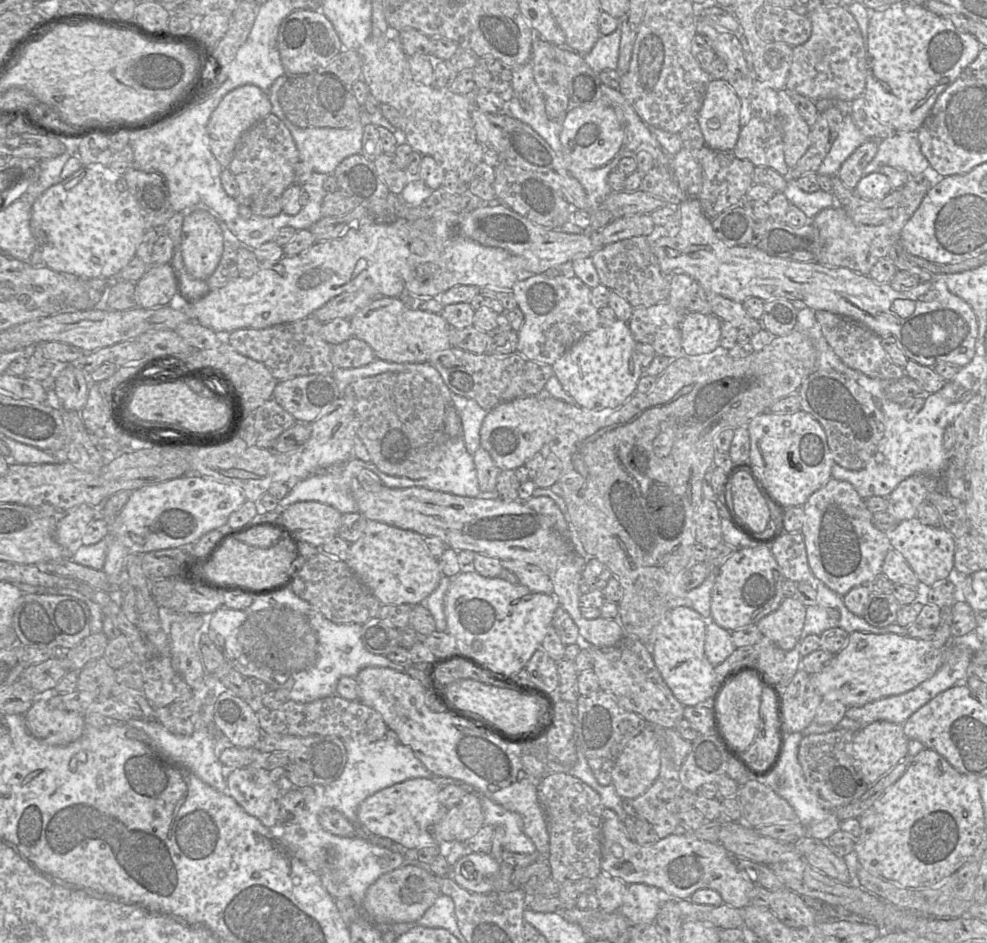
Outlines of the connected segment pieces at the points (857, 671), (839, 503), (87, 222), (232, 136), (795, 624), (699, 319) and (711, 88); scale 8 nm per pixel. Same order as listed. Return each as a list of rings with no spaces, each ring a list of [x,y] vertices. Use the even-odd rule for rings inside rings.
[[[852,632],[847,645],[836,654],[833,665],[824,672],[812,674],[811,682],[828,701],[840,701],[846,707],[861,707],[885,697],[906,693],[932,677],[943,664],[947,649],[948,646],[935,646],[933,640],[913,638],[906,634]]]
[[[830,478],[820,489],[815,491],[803,505],[803,535],[808,565],[815,578],[829,589],[843,597],[852,588],[866,585],[881,572],[888,551],[892,548],[888,533],[878,529],[872,521],[872,513],[864,499],[847,481]]]
[[[91,163],[83,165],[37,198],[31,210],[31,230],[46,267],[79,278],[115,280],[135,256],[146,232],[146,219],[123,175],[108,165]]]
[[[246,84],[237,87],[221,99],[208,121],[207,137],[209,148],[223,169],[228,169],[243,134],[271,113],[272,105],[267,91],[256,85]]]
[[[784,597],[779,607],[760,619],[756,626],[764,638],[789,651],[800,642],[805,614],[806,606],[798,599]]]
[[[688,312],[680,324],[681,347],[687,355],[708,355],[722,352],[720,348],[722,320],[713,314]]]
[[[711,79],[697,121],[705,146],[732,152],[739,133],[742,103],[733,88],[723,80]]]

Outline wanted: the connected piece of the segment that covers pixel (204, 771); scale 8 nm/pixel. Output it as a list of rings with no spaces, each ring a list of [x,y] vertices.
[[[195,715],[193,718],[194,732],[190,736],[173,734],[156,719],[135,719],[116,722],[126,722],[130,726],[142,730],[168,757],[177,763],[183,763],[196,777],[214,790],[220,793],[226,793],[226,775],[230,770],[226,770],[222,766],[219,756],[223,750],[232,746],[232,744],[223,734],[219,733],[214,719],[213,722],[205,723],[203,719],[200,719],[200,715]]]

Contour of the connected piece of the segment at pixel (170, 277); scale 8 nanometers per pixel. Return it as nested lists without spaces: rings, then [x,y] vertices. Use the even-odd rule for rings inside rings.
[[[170,263],[150,266],[135,285],[138,307],[153,309],[178,300],[178,279]]]

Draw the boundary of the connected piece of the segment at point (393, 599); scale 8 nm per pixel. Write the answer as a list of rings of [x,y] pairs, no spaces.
[[[368,520],[358,540],[350,544],[347,564],[362,584],[384,605],[424,603],[443,575],[421,534],[383,522]]]

